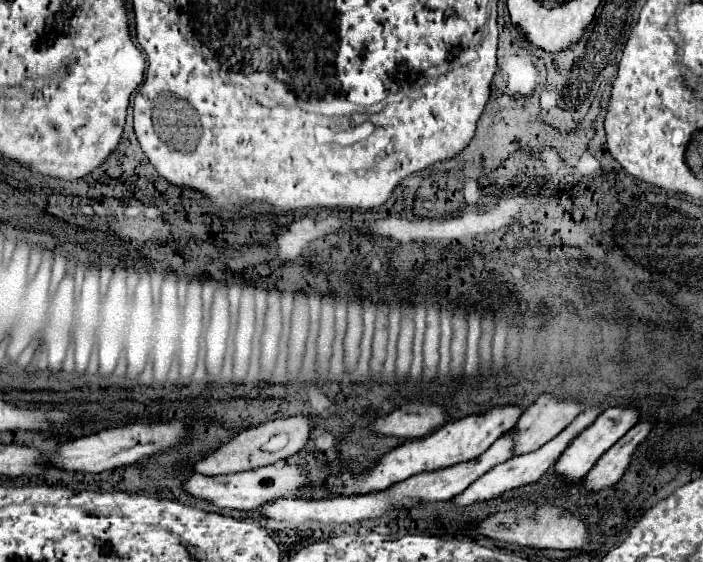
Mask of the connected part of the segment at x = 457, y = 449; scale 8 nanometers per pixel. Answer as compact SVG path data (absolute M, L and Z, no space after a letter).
M506 406L506 408L492 408L484 416L466 416L462 420L448 422L446 426L442 426L440 430L436 430L434 434L430 434L426 438L410 440L410 442L404 442L404 444L392 448L388 454L384 454L376 462L376 466L372 470L358 472L358 474L344 472L344 474L338 474L338 476L328 476L324 480L326 490L330 494L336 494L336 496L378 492L378 490L386 490L388 486L414 476L414 474L432 472L432 470L440 470L440 468L448 468L448 466L472 460L472 458L480 456L482 452L486 452L504 432L508 432L510 426L516 424L520 414L522 414L520 408Z

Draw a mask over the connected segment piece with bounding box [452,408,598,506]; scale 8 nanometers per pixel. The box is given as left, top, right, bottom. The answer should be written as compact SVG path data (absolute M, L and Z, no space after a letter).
M590 408L590 410L582 412L562 434L558 434L554 440L550 440L548 444L544 444L540 450L530 452L530 454L524 454L524 456L514 456L514 458L510 458L508 462L502 462L500 466L494 466L492 470L488 470L486 474L482 474L476 482L472 482L464 492L460 492L456 498L452 498L452 502L458 504L458 506L472 506L472 504L476 504L476 502L492 500L492 498L502 496L504 492L510 492L510 490L514 490L514 488L520 488L520 486L526 486L526 484L536 482L536 480L560 458L560 454L564 452L564 448L568 446L568 442L570 442L572 438L576 438L576 434L580 434L588 424L592 424L592 422L596 420L596 416L598 416L598 408Z

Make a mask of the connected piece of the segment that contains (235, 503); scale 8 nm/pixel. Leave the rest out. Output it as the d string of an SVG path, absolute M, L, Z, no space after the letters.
M284 462L262 466L248 472L236 472L236 474L224 474L224 476L204 476L204 474L192 474L188 480L182 482L182 488L186 494L212 502L218 508L230 508L230 510L256 510L258 506L272 502L286 494L298 494L308 484L308 478L304 476L302 468L288 466Z

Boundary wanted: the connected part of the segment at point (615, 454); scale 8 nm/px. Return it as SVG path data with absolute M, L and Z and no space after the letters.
M638 422L610 450L606 450L606 454L600 456L594 468L586 474L584 490L600 492L604 488L614 486L622 478L624 470L628 468L632 452L648 436L650 428L652 428L652 422Z

